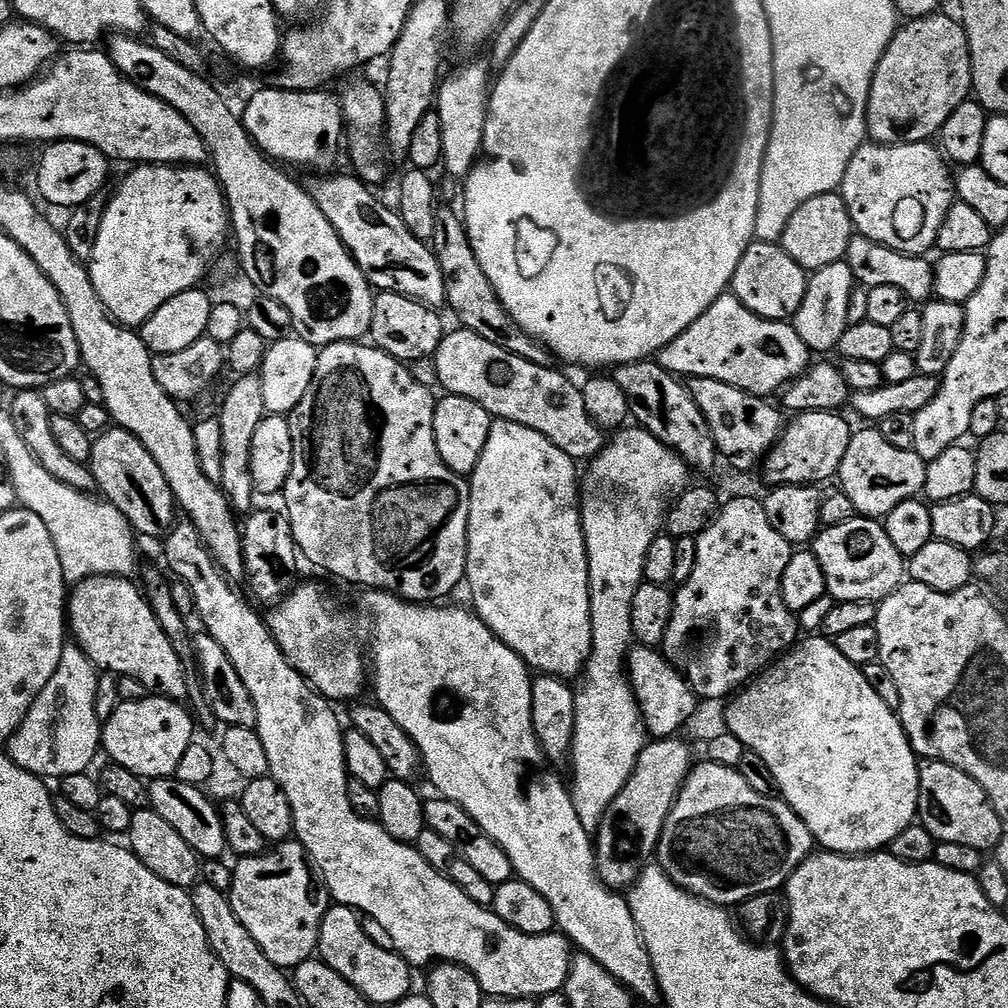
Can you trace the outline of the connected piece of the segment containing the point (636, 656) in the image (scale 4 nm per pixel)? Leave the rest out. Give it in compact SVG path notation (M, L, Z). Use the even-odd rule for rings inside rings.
M640 648L628 660L628 668L632 671L630 687L636 702L640 706L642 724L653 737L670 738L680 726L691 721L698 711L698 697L683 676L664 659L659 651L651 652L648 648Z

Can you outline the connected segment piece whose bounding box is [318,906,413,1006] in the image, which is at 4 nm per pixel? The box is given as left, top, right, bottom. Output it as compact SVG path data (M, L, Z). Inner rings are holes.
M343 906L329 907L328 913L322 918L320 927L319 959L329 964L350 986L358 986L362 994L373 1005L391 1006L411 993L411 974L413 969L391 947L383 943L375 944L364 933L360 925L361 917L351 908Z

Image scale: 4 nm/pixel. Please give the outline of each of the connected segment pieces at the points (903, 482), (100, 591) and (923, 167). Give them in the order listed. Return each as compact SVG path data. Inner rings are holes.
M864 427L868 428L853 431L850 444L846 446L838 471L838 486L861 517L883 518L902 501L921 495L928 465L917 452L907 447L890 446L875 427Z
M91 576L79 581L76 588L71 589L66 600L66 624L70 629L75 643L80 651L90 658L97 669L107 670L117 677L129 676L136 679L149 693L167 696L177 702L187 701L188 684L184 681L184 668L180 662L181 653L176 651L166 633L162 630L149 601L132 585L131 579L123 576Z
M864 142L850 158L846 174L838 189L857 233L890 250L911 256L924 256L927 248L935 245L936 235L954 202L954 180L946 169L946 161L937 145L923 144L873 144Z

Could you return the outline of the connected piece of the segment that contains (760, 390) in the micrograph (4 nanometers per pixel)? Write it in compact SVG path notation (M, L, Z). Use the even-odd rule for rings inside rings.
M725 294L719 296L710 307L699 316L692 325L678 338L671 340L658 353L658 363L667 372L677 378L714 378L718 382L726 382L738 390L748 392L752 396L768 398L779 393L790 380L796 379L810 364L808 347L798 338L795 327L783 320L767 320L742 306L735 296Z

